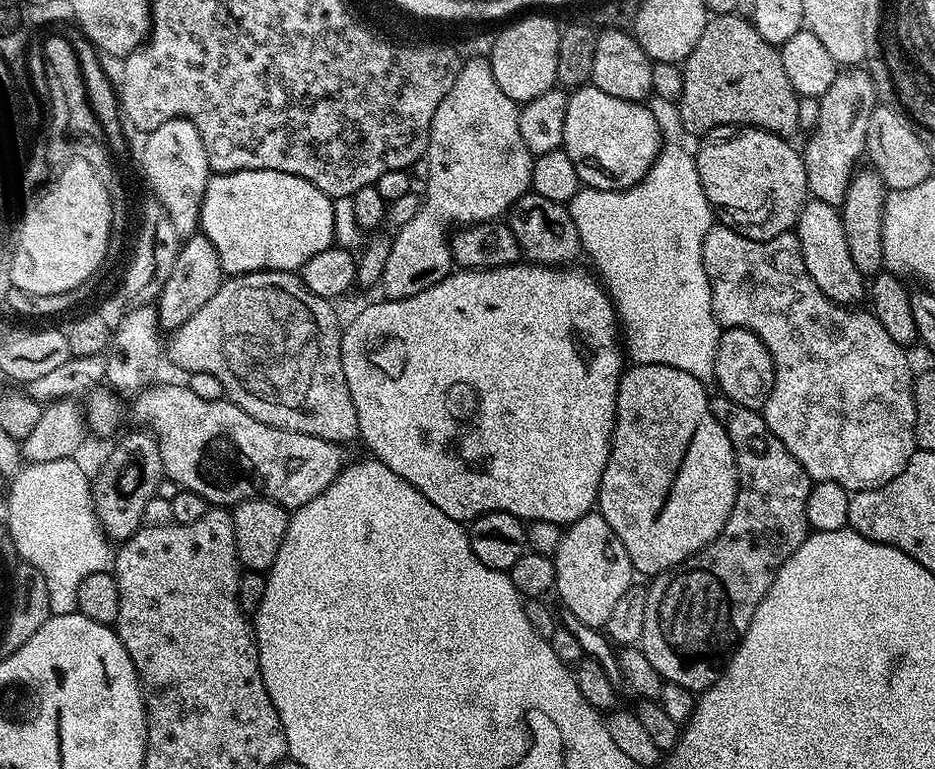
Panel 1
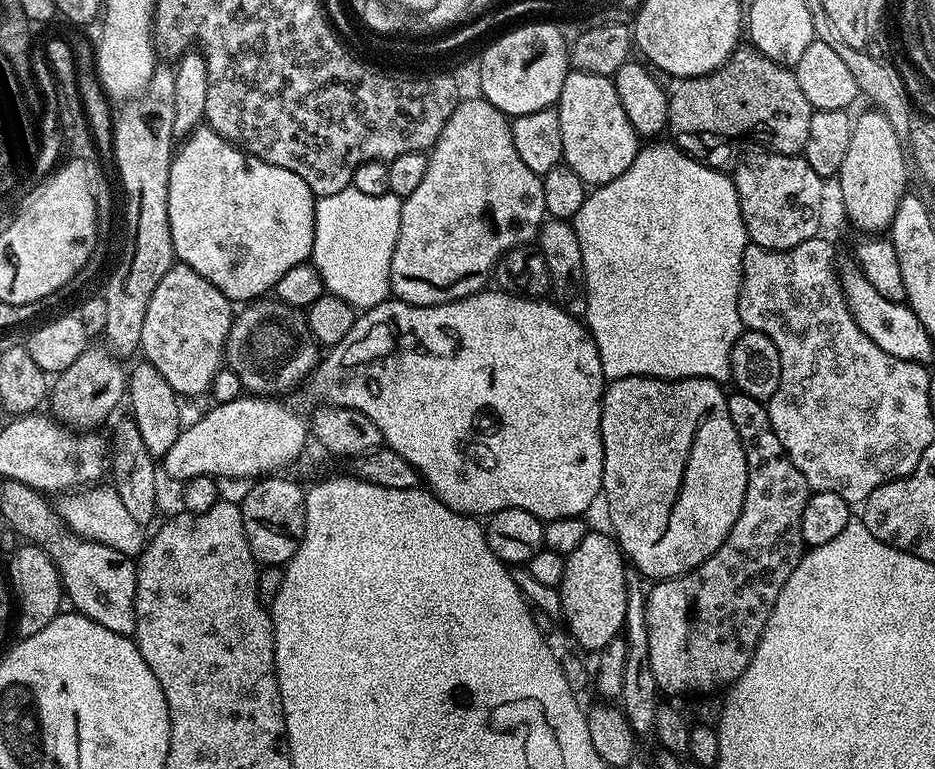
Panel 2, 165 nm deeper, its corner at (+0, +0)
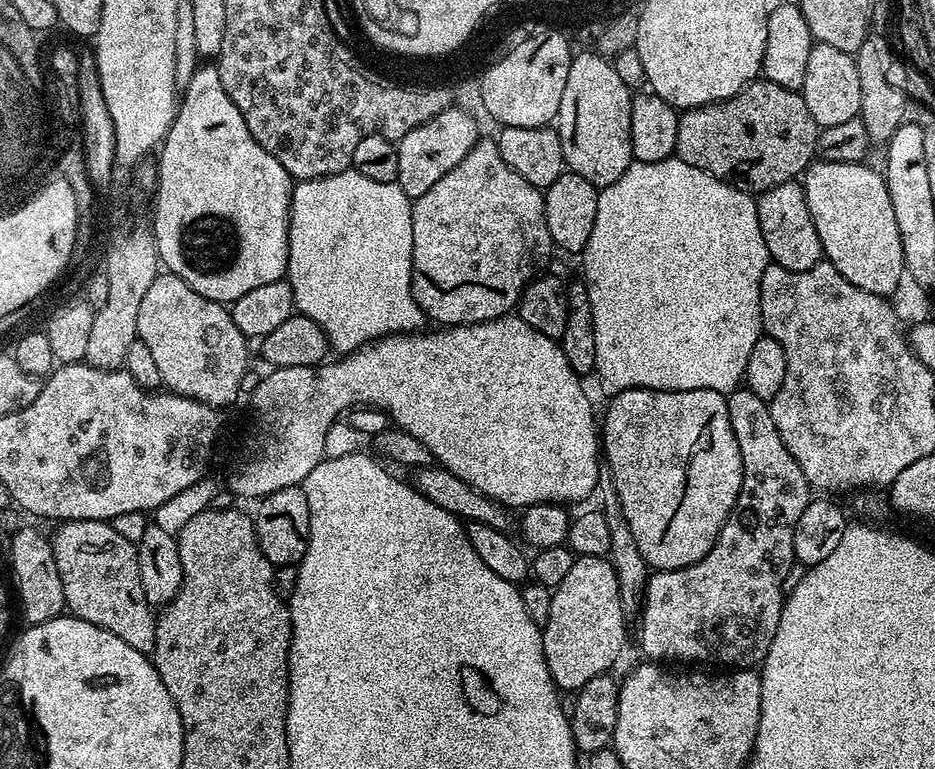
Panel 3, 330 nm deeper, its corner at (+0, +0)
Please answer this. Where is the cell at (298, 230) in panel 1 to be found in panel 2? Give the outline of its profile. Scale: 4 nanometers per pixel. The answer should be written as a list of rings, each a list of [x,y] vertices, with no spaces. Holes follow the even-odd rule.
[[[210,127],[194,129],[181,144],[175,149],[169,172],[169,226],[175,259],[198,270],[230,301],[251,302],[267,297],[286,270],[294,270],[311,257],[317,197],[298,174],[251,156]]]

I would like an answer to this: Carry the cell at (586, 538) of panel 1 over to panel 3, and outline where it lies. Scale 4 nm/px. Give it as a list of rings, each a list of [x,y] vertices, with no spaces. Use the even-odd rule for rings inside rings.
[[[576,556],[574,566],[570,566],[566,579],[552,593],[550,618],[542,626],[546,666],[550,670],[557,689],[578,690],[590,682],[590,678],[605,675],[608,668],[620,656],[624,648],[624,623],[626,617],[620,605],[618,578],[611,559],[604,556]]]

